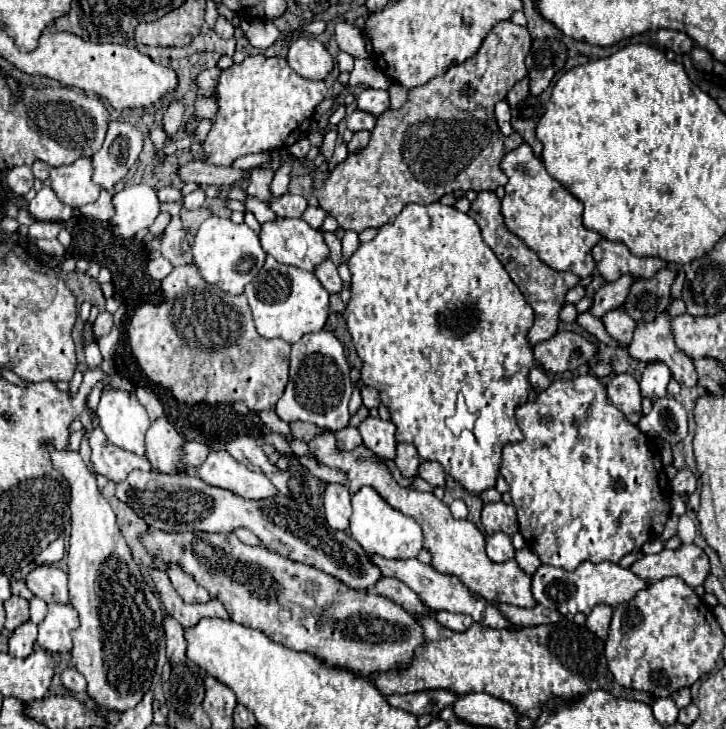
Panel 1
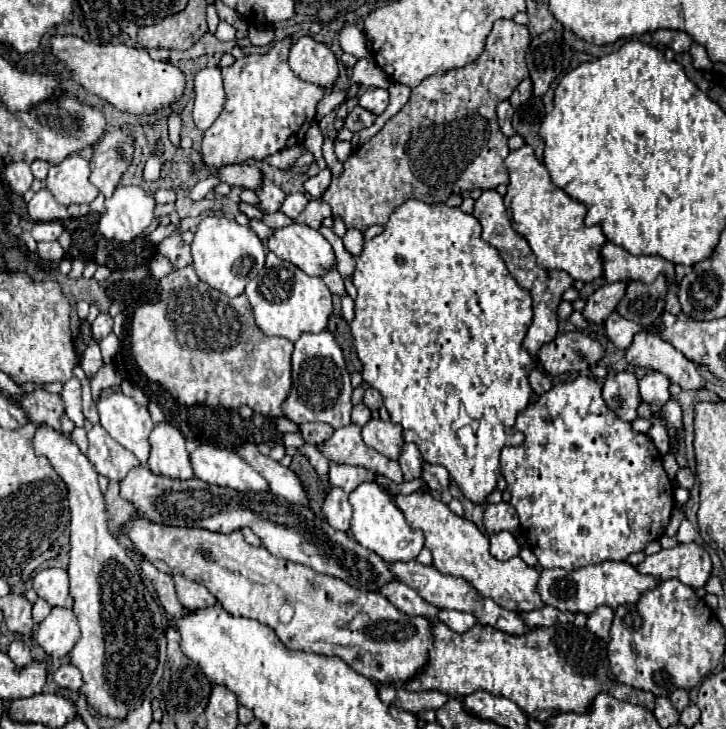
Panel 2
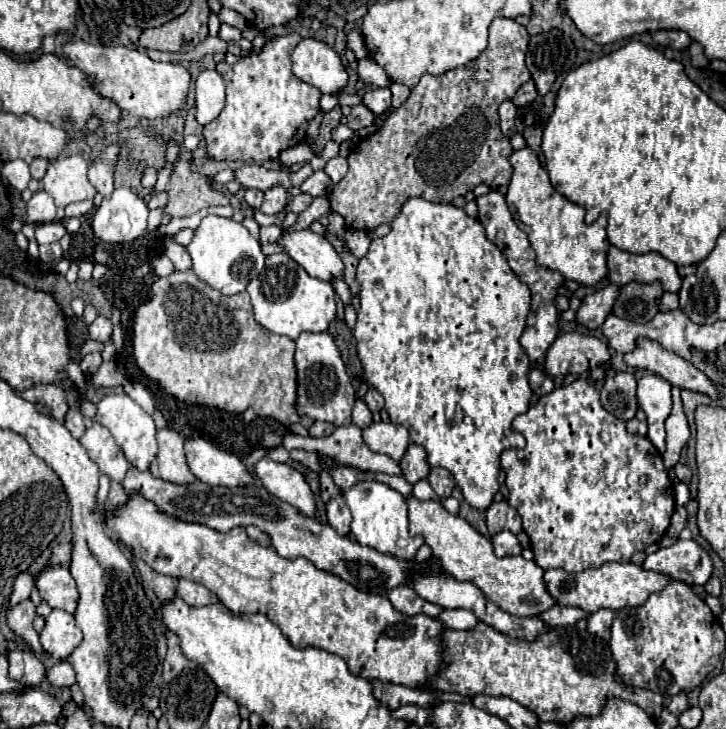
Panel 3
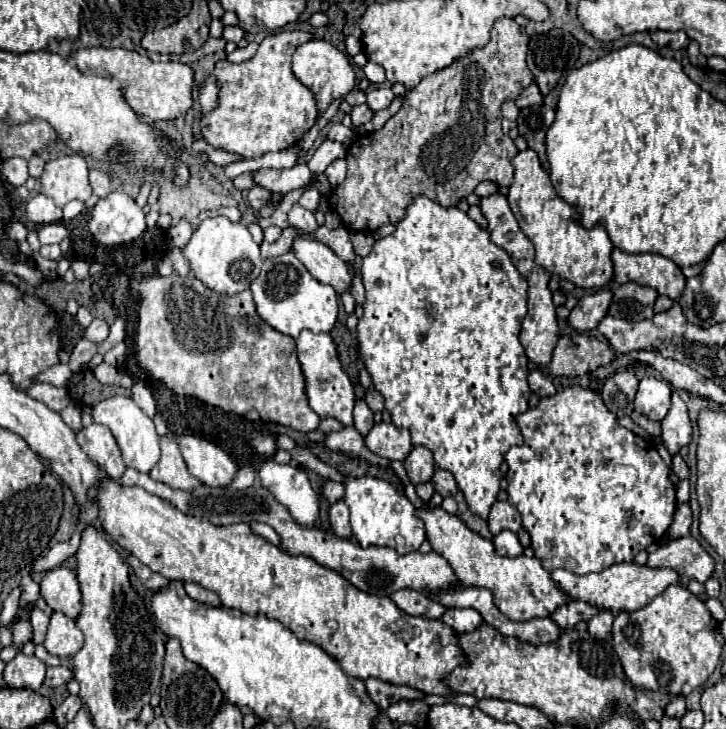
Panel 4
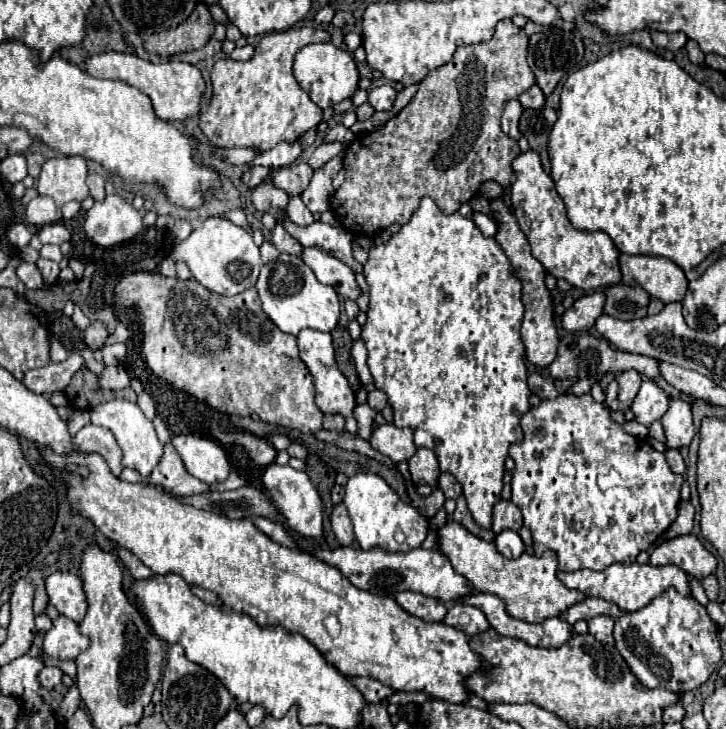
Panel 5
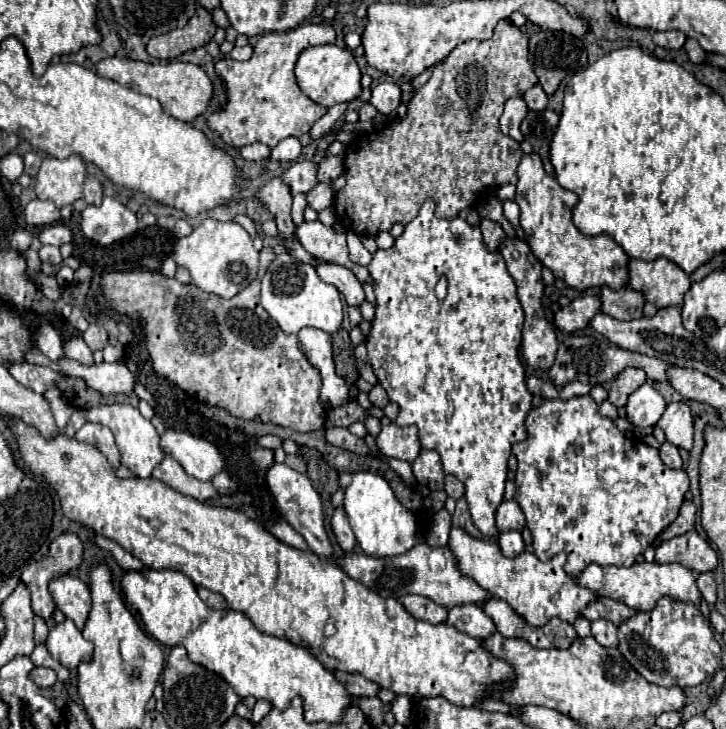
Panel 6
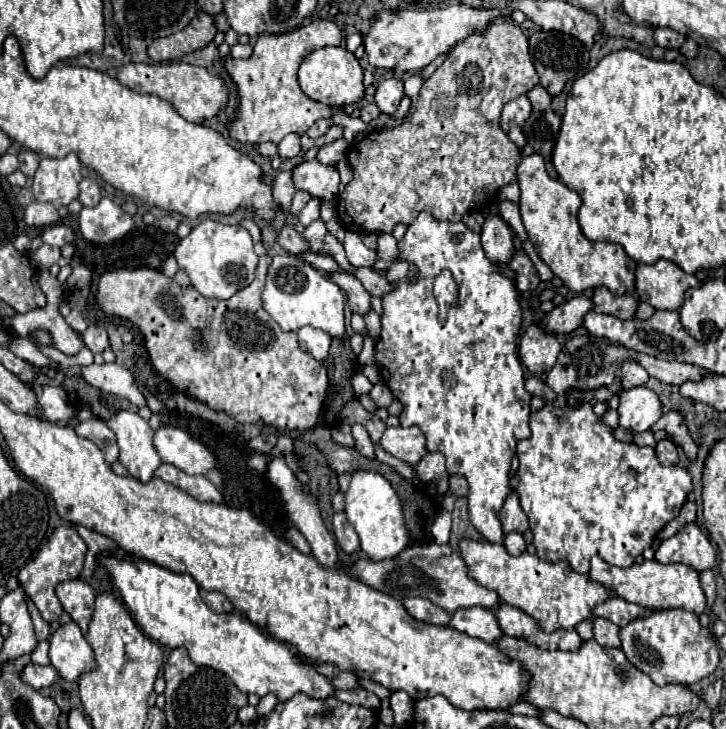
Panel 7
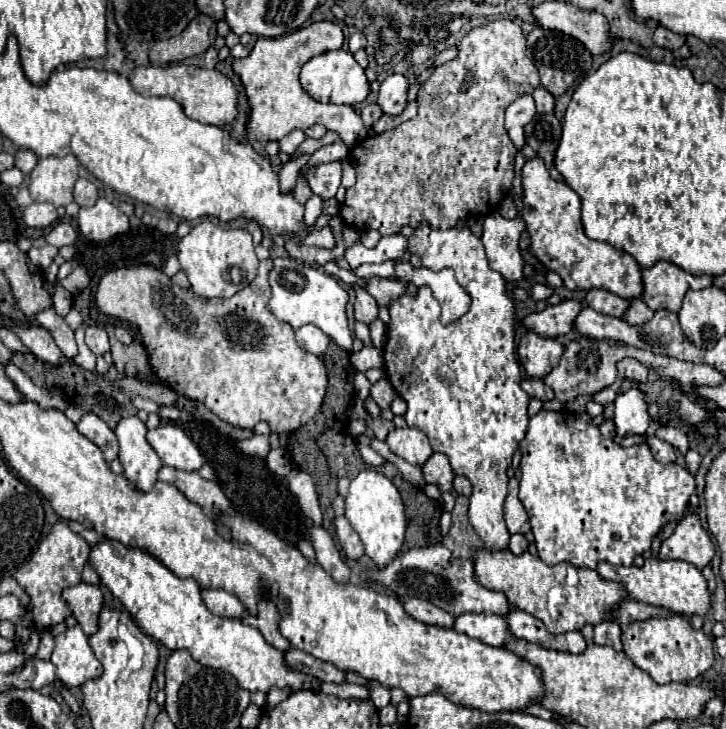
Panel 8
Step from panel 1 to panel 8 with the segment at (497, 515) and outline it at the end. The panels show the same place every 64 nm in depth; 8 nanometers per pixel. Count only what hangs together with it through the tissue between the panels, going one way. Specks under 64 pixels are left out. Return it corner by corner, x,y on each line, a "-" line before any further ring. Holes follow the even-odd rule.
515,477
509,479
508,482
508,498
504,504
504,518
506,518
506,526
510,534
526,534
530,532
530,520
528,514
524,510
524,506
518,500
519,484

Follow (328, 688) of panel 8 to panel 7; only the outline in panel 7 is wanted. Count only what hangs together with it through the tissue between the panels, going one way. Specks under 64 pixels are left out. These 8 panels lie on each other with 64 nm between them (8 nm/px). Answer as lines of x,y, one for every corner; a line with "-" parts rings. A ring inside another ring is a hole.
354,688
354,690
334,690
334,696
342,702
348,702
348,704
360,704
360,706
366,706
366,708
374,708
378,710
380,708
380,700
376,694
364,690
364,688

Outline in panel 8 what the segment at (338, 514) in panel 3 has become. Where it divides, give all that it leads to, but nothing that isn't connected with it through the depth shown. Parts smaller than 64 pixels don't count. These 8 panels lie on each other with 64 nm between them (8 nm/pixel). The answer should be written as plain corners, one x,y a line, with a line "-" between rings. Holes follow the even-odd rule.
336,518
336,536
342,544
342,550
346,552
346,558
350,560
358,560
364,556
364,546
360,542
360,536
352,530
352,526
348,524
346,518

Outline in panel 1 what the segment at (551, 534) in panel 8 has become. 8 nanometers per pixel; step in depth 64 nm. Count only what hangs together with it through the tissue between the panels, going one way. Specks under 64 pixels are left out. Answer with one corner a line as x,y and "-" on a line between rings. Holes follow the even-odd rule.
586,374
586,376
578,376
574,380
556,380
550,384
550,388
546,388
544,392
538,394
536,402
528,402
520,408
516,408
516,420
518,420
518,428
524,434
524,440
518,444
508,444
502,450
502,468
500,474
504,476
504,480
510,486
510,494
512,494
512,504
518,512
518,520
520,520
520,532
526,540
526,546
538,554
542,564
548,566
558,566
564,570
574,570
578,564
582,562
620,562
622,556
630,554
630,552
640,552
640,548
658,538
664,530
664,524
670,516
670,488
668,488
668,478
664,474
664,466
660,460
660,452
658,448
654,448
652,440
642,434
634,424
626,422
622,412
618,408
614,408
606,396
606,388
600,384
600,380
594,374

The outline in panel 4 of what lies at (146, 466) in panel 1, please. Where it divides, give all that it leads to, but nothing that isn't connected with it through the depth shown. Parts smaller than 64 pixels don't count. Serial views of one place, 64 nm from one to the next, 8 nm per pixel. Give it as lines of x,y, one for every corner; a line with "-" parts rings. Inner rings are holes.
90,424
88,428
82,428
76,434
76,442
88,454
90,460
94,460
102,470
106,470
110,478
120,480
126,466
122,462
120,448
108,428
100,424

